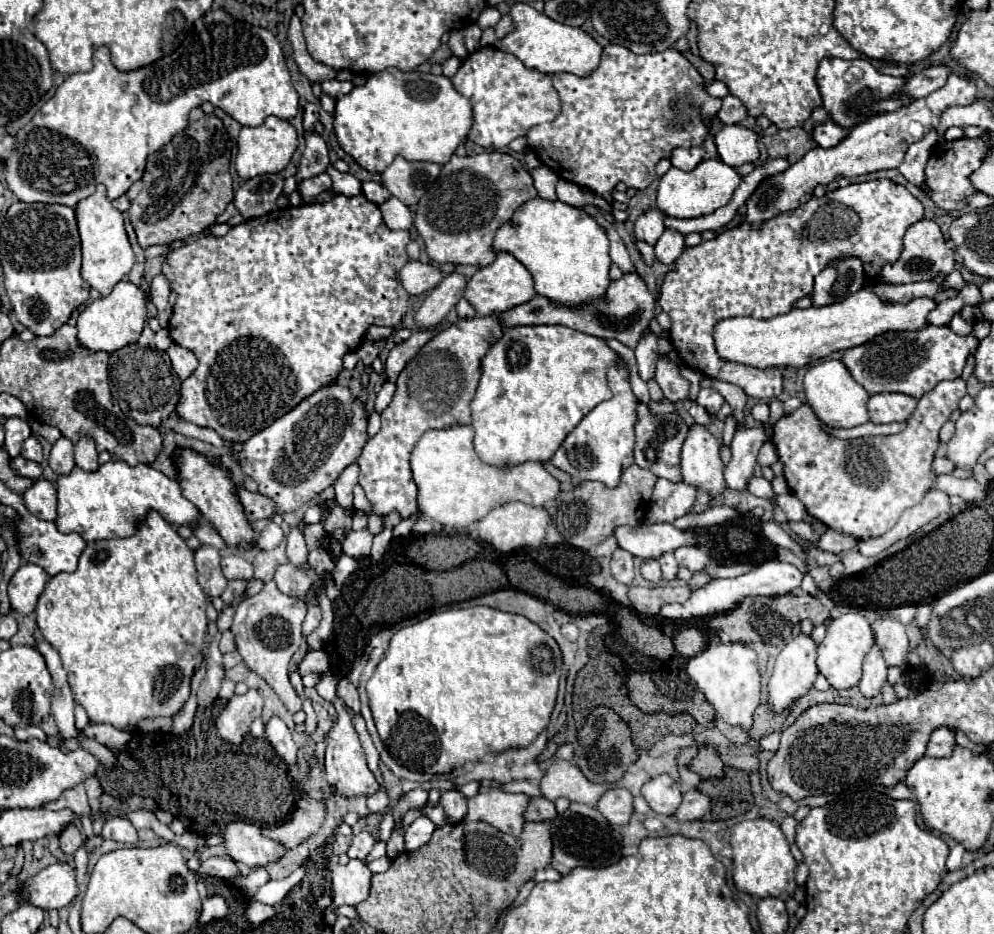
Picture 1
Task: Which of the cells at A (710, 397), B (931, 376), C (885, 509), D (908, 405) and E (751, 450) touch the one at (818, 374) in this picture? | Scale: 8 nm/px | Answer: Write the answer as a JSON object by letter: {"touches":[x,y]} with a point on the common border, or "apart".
{"A":"apart","B":{"touches":[854,378]},"C":{"touches":[814,413]},"D":{"touches":[867,408]},"E":"apart"}

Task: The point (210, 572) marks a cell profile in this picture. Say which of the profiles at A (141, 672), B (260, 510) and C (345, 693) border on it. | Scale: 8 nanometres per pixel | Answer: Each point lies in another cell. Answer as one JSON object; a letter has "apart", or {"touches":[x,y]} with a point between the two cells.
{"A":{"touches":[197,576]},"B":"apart","C":"apart"}

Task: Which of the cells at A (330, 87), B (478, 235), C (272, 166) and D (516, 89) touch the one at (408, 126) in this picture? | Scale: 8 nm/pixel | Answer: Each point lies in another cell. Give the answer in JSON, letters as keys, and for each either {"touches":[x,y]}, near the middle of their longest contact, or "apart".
{"A":{"touches":[346,93]},"B":{"touches":[449,160]},"C":"apart","D":{"touches":[468,100]}}

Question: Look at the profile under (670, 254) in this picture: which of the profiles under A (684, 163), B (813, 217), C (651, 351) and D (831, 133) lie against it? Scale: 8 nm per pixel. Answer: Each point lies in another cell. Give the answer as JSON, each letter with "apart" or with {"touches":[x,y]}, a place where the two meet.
{"A":"apart","B":{"touches":[679,254]},"C":"apart","D":"apart"}

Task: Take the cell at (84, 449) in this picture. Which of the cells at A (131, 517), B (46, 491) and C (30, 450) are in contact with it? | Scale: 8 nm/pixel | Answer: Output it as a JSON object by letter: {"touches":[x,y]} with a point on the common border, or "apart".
{"A":{"touches":[84,468]},"B":"apart","C":"apart"}

